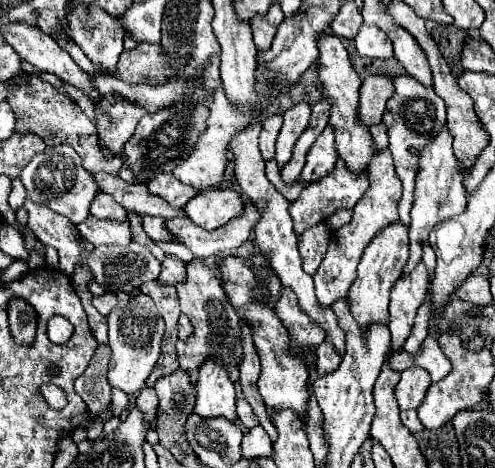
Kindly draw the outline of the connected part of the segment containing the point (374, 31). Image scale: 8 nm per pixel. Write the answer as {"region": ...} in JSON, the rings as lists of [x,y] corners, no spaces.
{"region":[[[361,25],[357,37],[355,37],[355,49],[361,57],[371,59],[389,59],[393,57],[393,45],[389,43],[389,37],[375,25]]]}

